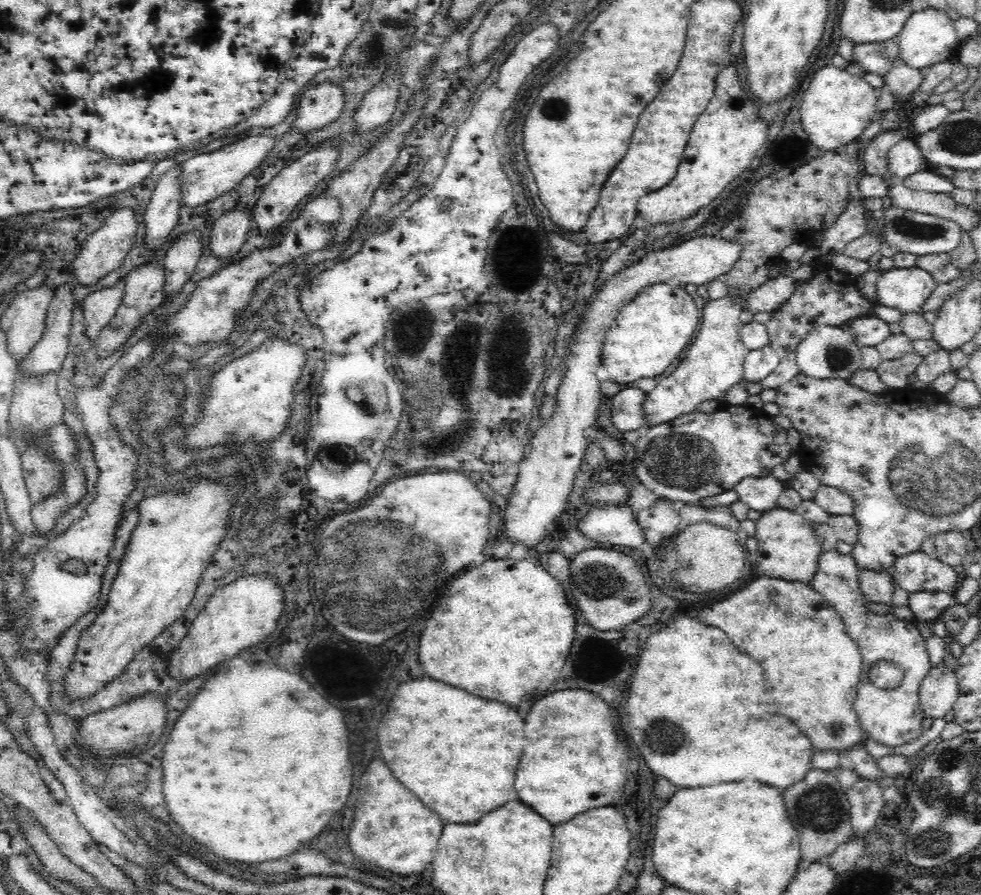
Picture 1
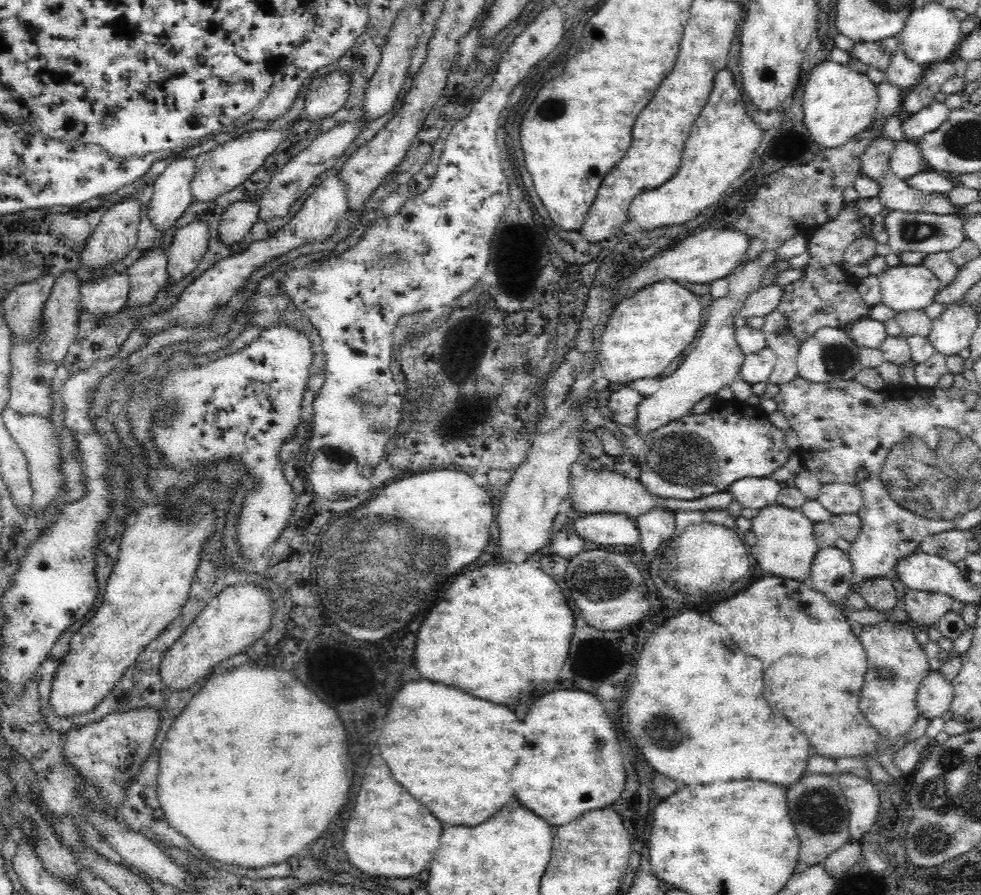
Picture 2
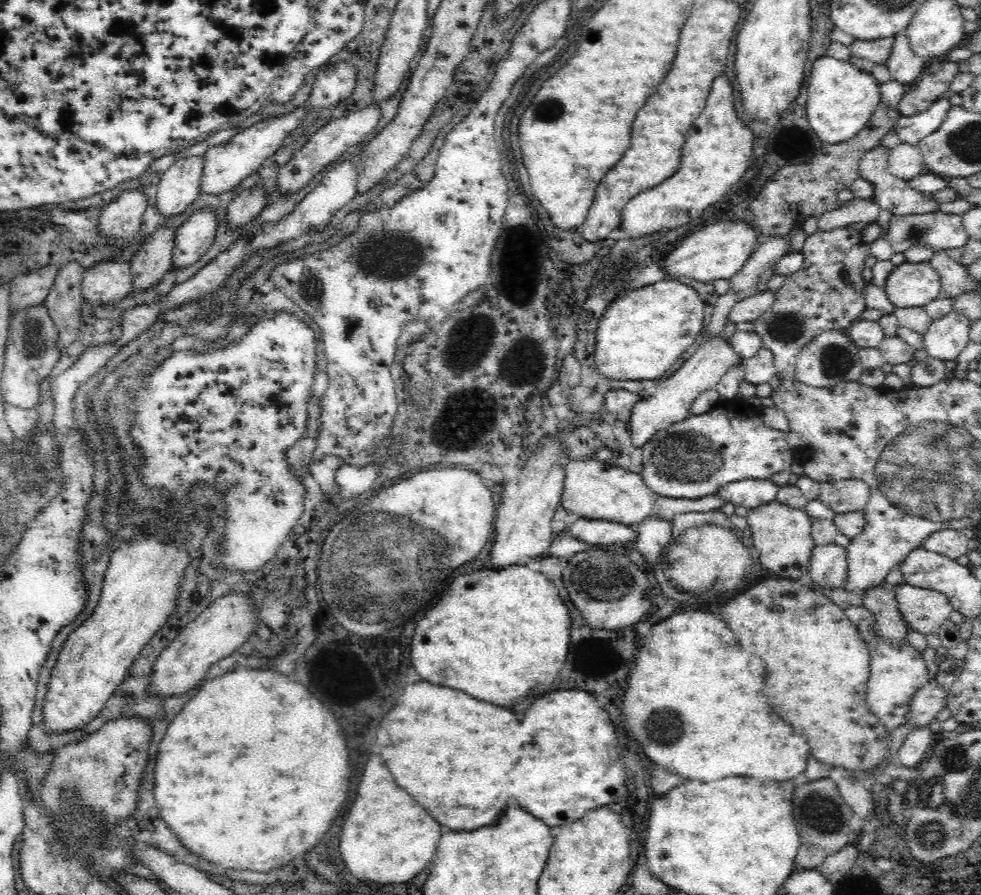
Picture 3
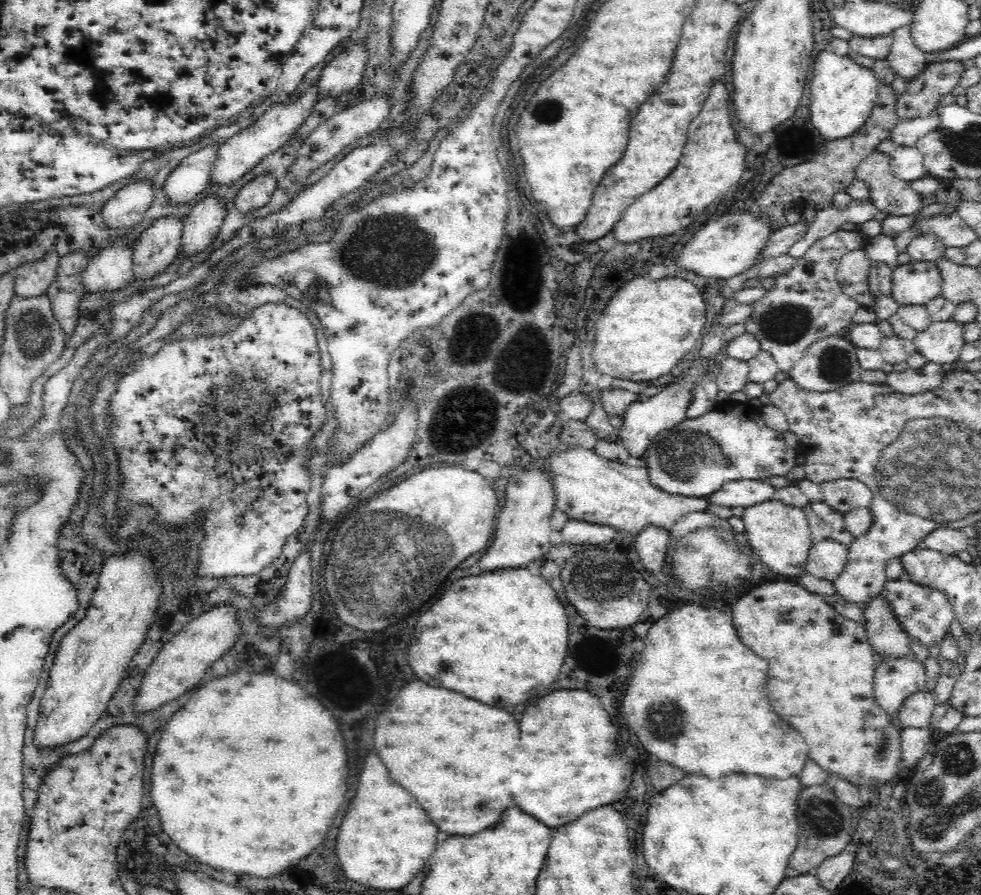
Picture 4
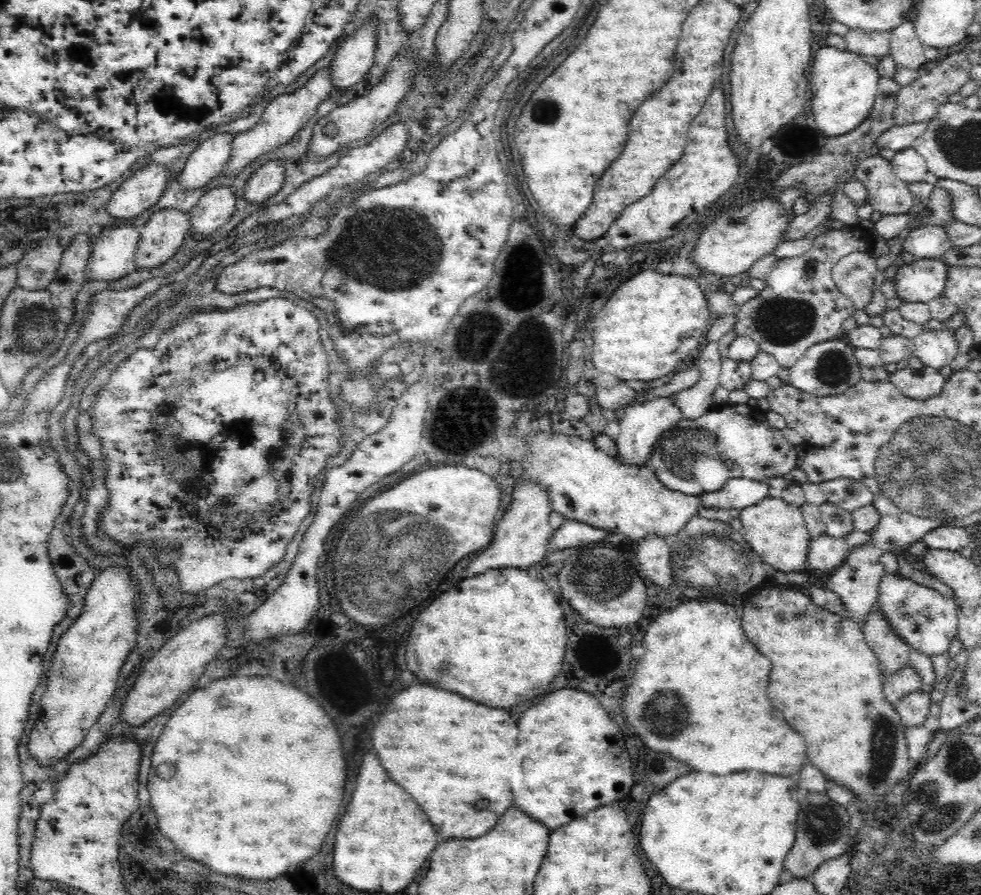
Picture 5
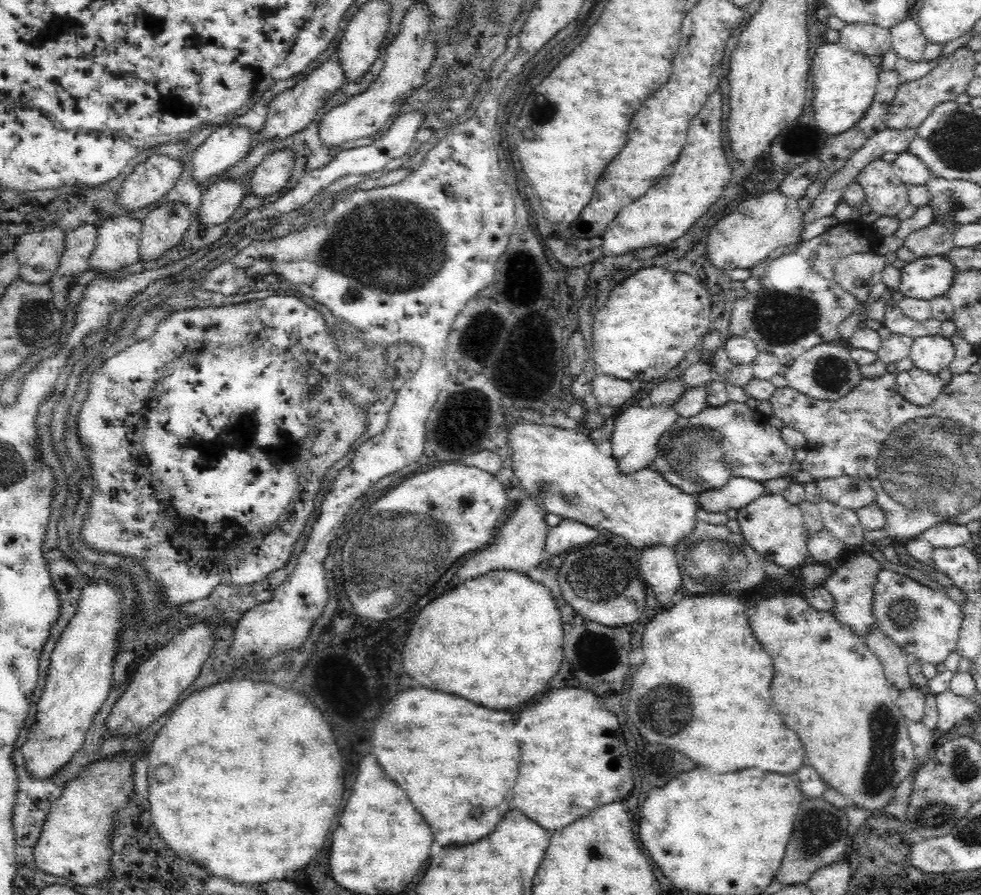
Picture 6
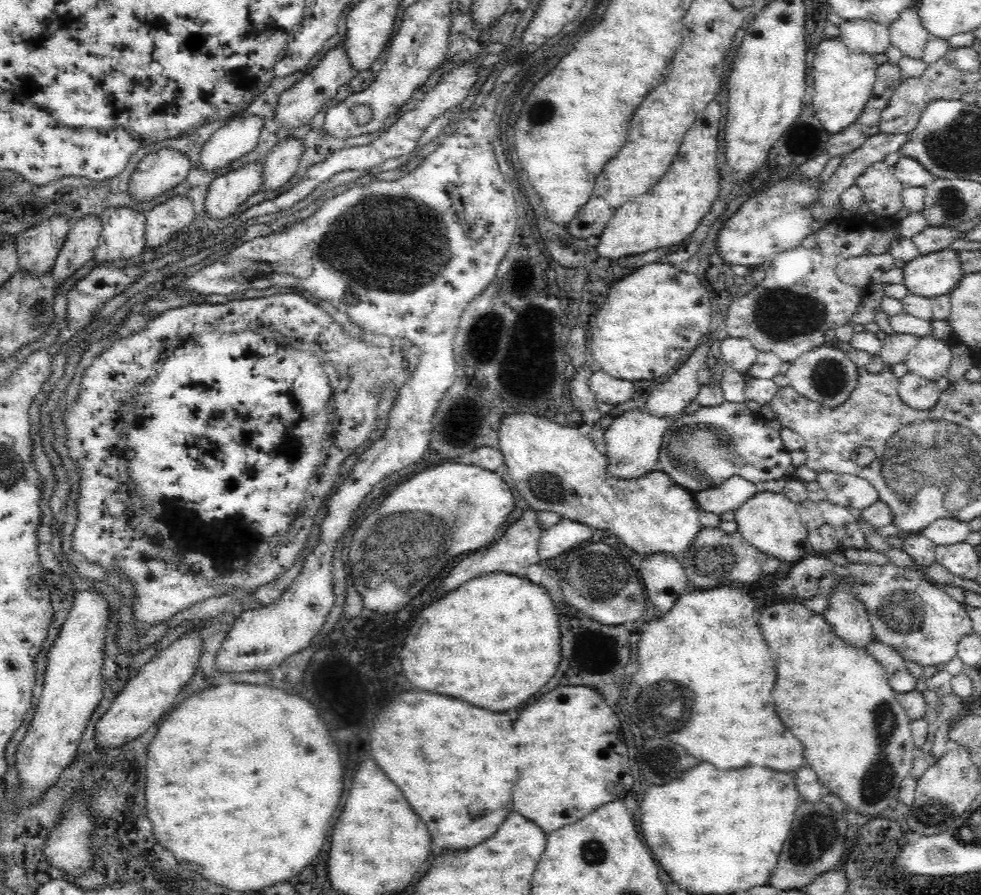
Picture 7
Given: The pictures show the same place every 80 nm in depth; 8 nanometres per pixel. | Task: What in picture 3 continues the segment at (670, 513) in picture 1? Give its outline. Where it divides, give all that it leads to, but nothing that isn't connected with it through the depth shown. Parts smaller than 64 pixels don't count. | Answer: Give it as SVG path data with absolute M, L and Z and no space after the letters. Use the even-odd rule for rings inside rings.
M644 518L640 524L634 526L637 538L634 544L648 562L657 562L662 548L672 541L671 521L663 518Z

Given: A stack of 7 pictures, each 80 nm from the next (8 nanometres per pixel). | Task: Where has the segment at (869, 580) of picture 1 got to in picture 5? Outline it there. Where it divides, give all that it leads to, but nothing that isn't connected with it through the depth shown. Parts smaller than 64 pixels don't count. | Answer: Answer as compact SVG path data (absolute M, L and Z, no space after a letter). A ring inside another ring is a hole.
M874 607L865 619L863 633L870 649L876 654L881 664L881 670L894 672L909 664L912 650L906 645L905 640L898 636L880 609Z

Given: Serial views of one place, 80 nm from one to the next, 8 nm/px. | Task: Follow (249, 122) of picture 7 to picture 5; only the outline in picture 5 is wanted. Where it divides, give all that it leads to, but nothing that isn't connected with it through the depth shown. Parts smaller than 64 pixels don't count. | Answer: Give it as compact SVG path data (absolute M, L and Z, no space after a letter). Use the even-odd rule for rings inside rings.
M214 132L199 143L190 153L175 181L182 191L194 192L202 189L220 171L230 156L234 135Z

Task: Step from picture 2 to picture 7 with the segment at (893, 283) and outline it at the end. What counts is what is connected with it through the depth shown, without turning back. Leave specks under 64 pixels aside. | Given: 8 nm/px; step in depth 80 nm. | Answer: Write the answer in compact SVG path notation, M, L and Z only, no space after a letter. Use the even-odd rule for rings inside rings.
M952 249L919 255L902 270L907 292L926 298L947 295L963 276L959 254Z

